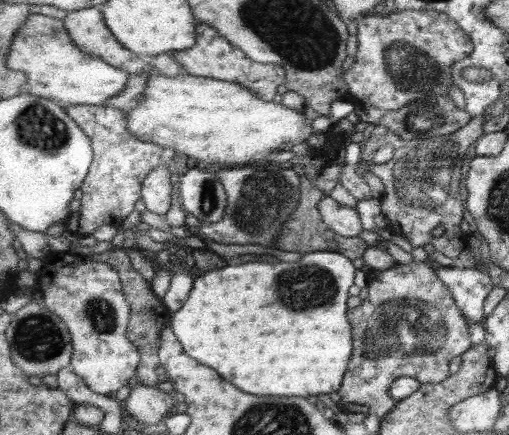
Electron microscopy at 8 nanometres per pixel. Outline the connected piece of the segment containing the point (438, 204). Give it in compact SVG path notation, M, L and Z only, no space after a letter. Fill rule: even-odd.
M488 113L471 118L464 126L449 135L438 138L402 140L394 132L383 126L375 126L370 136L361 144L360 161L370 173L380 179L384 185L383 195L379 196L381 214L390 224L390 232L407 240L412 247L432 244L435 251L441 252L456 261L456 258L470 242L470 237L459 229L464 216L464 153L472 147L475 140L482 136L482 117ZM443 226L440 236L432 236L434 228Z

